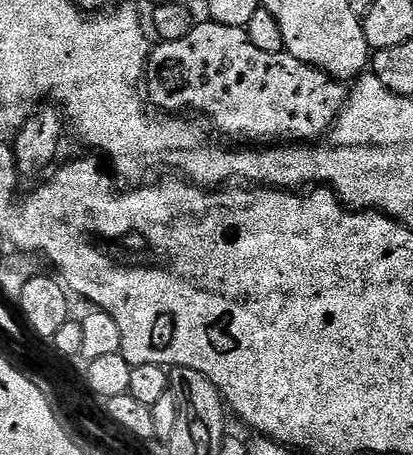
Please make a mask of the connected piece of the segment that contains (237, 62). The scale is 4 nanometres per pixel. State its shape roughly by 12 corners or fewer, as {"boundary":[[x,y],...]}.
{"boundary":[[199,22],[151,50],[159,112],[246,143],[321,138],[339,80]]}

